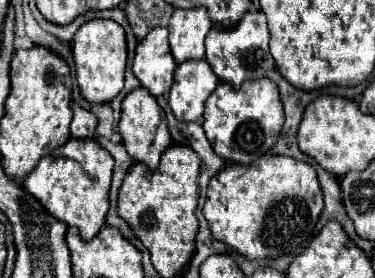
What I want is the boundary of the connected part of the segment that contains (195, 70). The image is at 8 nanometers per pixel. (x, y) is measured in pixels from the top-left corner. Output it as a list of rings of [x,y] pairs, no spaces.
[[[206,59],[186,61],[176,67],[168,103],[178,121],[200,121],[204,103],[218,85],[218,77]]]

